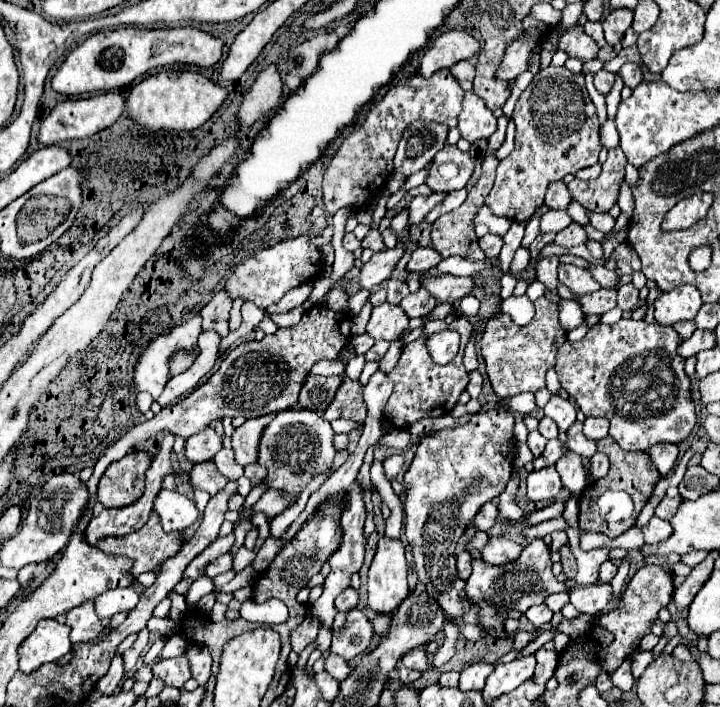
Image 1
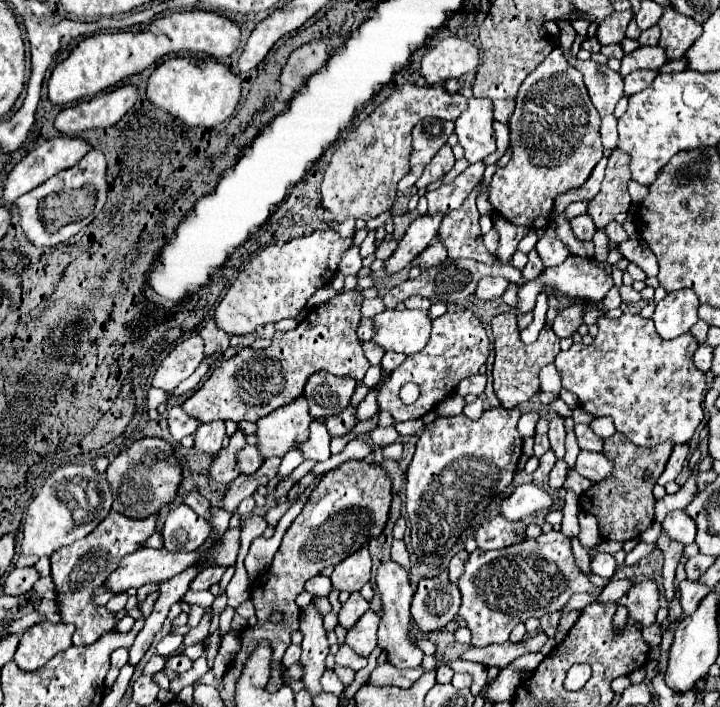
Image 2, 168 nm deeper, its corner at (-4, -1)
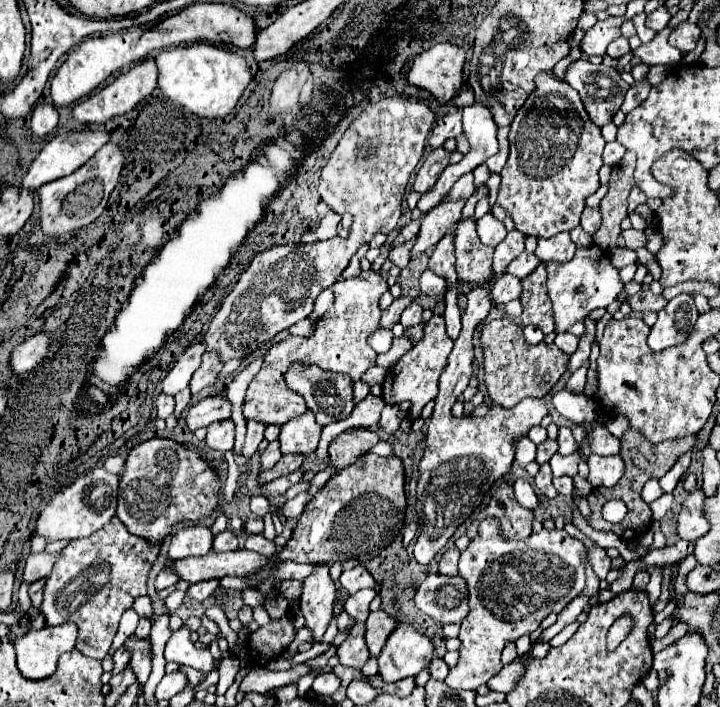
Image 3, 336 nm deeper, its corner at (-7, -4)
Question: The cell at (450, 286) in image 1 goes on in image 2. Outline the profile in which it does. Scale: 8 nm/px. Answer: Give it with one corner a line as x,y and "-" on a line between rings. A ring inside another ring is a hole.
482,278
476,286
476,292
474,292
474,298
482,298
482,300
492,300
492,298
498,298
504,294
508,286
508,280
506,278

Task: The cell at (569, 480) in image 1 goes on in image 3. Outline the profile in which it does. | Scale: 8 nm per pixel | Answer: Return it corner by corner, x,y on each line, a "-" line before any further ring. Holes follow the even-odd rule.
591,453
587,481
593,487
613,487
623,475
623,471
625,471
625,465
621,457
615,457
615,455
601,457
601,455

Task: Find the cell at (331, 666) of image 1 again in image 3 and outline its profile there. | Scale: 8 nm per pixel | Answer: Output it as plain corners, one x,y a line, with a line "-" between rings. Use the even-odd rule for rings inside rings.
365,623
353,625
349,637
339,645
337,657
339,657
341,665
355,667
355,669
361,669
367,663
367,659
371,655
369,655
369,649
365,645

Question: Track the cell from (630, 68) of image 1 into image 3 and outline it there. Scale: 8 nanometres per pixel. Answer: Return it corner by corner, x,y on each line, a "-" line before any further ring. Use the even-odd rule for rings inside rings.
645,79
645,81
637,81
637,83
627,91
625,101
623,101
623,105
621,105
621,111
623,111
623,113
629,113
629,111
633,111
637,105
641,105
641,101
647,99
649,89
651,89
651,85
647,83
647,79

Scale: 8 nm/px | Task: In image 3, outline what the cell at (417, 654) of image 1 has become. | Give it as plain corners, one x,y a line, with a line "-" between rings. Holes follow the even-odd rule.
401,623
391,639
387,639
379,661
379,675
385,683
395,683
405,677
415,677
427,669
433,659
433,643
407,623

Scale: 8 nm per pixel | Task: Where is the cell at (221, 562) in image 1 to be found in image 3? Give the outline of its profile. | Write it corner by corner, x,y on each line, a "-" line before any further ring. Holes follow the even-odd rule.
201,581
201,583
195,583
195,585
191,585
189,587
189,595
195,599
195,601
199,601
199,603
203,603
211,593
213,593
213,589
219,585
219,581

